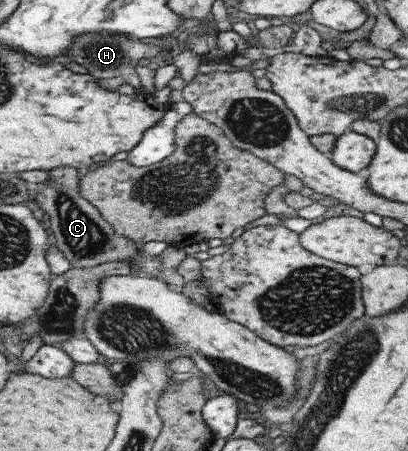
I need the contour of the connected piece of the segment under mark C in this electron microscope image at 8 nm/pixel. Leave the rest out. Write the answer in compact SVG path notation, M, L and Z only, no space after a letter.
M65 165L48 170L51 177L37 188L35 201L51 221L50 229L55 237L57 248L71 263L73 268L95 267L101 264L127 261L134 258L140 244L120 236L113 226L103 219L99 210L91 205L82 195L79 188L81 170Z

